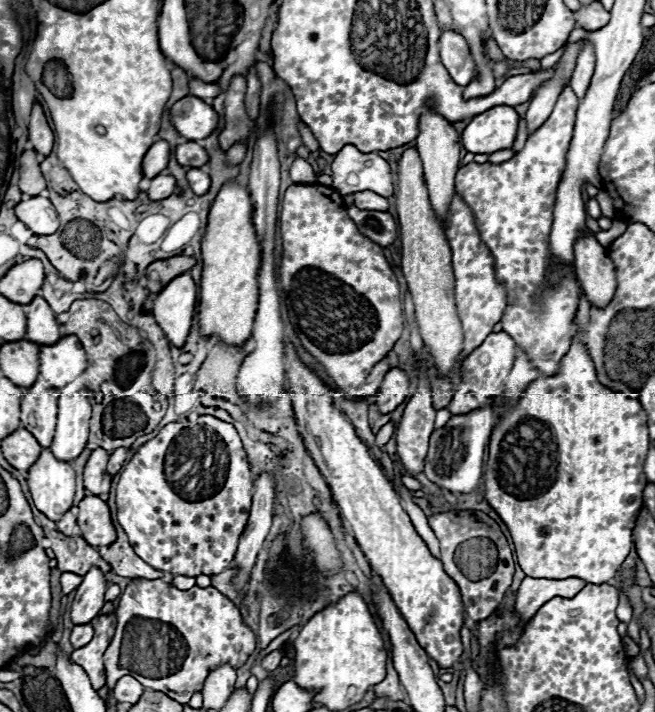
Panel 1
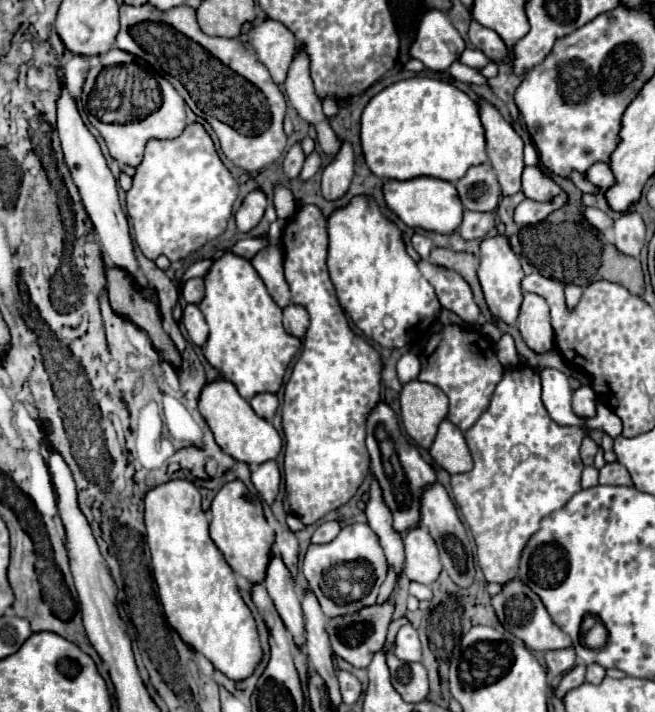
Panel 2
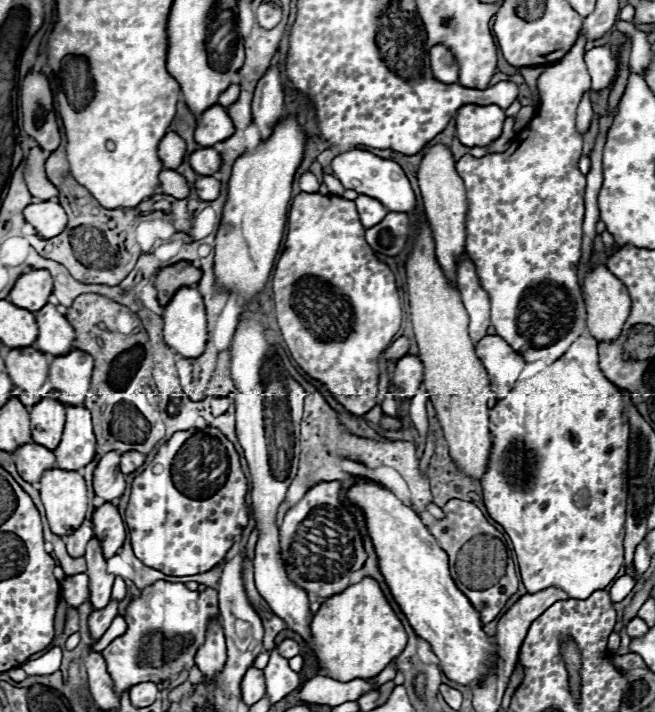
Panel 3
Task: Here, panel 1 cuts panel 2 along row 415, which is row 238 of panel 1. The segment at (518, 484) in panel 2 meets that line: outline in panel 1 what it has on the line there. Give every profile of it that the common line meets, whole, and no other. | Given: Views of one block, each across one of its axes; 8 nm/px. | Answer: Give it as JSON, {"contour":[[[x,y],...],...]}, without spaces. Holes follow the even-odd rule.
{"contour":[[[564,88],[550,118],[526,140],[520,154],[504,164],[476,164],[462,166],[456,174],[456,192],[472,208],[482,240],[494,254],[494,270],[498,282],[506,286],[508,306],[502,316],[504,332],[522,346],[530,362],[542,376],[558,372],[560,360],[570,348],[572,318],[578,308],[578,284],[570,268],[562,268],[562,282],[554,288],[544,288],[536,306],[534,294],[542,286],[550,256],[548,236],[552,230],[552,206],[556,202],[556,188],[566,168],[566,152],[572,140],[578,98],[572,88]]]}

